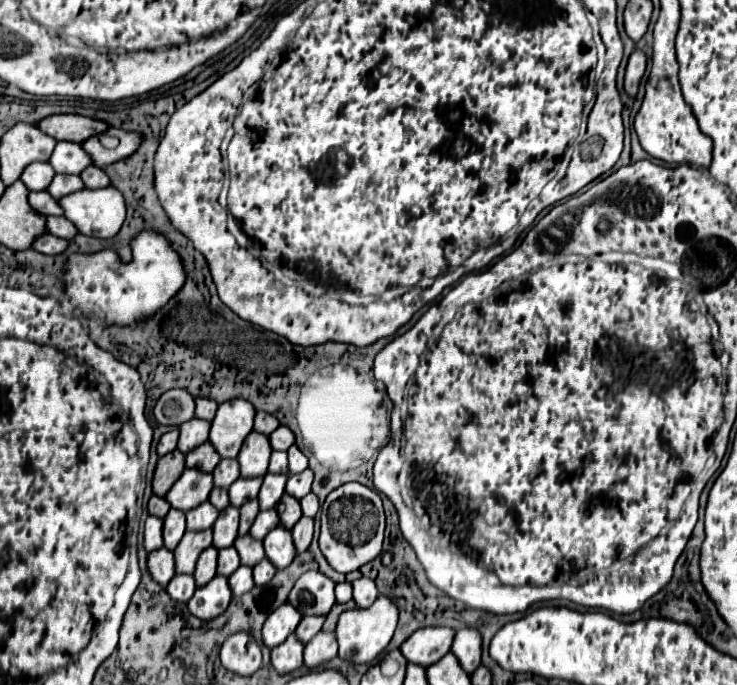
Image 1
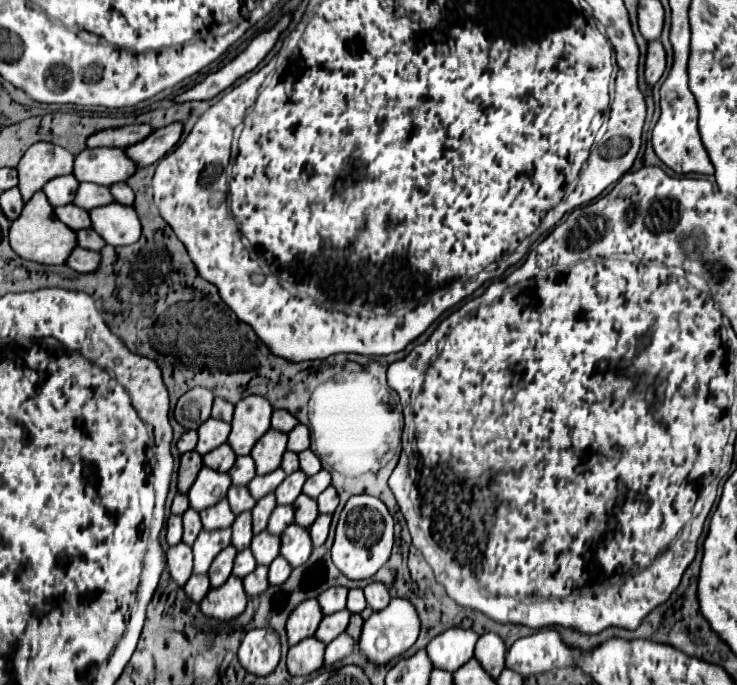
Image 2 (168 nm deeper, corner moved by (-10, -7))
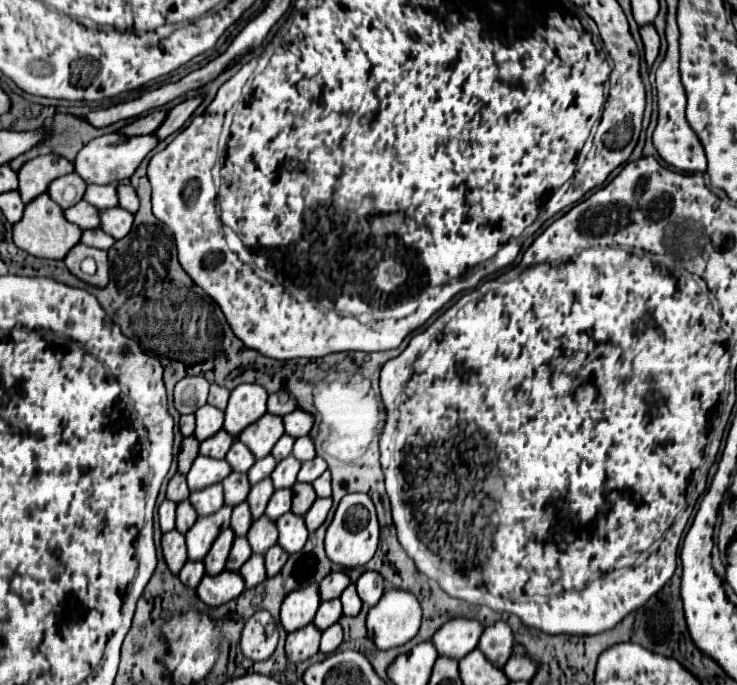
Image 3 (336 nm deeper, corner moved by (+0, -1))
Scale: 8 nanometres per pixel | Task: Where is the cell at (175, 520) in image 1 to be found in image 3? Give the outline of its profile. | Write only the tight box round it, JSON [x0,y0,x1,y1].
[176,500,198,534]

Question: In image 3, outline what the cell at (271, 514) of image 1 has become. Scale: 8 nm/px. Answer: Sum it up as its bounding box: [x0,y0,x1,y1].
[266,488,294,520]

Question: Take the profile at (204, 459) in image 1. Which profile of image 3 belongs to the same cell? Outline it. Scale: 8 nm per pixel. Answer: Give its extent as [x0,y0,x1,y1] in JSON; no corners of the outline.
[200,430,236,458]

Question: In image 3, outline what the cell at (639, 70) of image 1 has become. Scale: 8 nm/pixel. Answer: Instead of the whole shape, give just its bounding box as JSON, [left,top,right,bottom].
[640,24,660,66]

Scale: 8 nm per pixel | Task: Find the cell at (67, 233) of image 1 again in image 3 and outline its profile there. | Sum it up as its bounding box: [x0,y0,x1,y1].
[82,228,114,250]

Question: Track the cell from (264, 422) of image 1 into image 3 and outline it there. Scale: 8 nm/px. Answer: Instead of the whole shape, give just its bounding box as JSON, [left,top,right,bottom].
[268,392,298,416]

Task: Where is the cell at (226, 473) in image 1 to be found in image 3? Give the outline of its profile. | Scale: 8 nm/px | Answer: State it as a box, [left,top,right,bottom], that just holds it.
[226,440,256,472]

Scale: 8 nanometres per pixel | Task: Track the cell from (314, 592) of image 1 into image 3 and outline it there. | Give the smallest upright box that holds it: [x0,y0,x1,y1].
[320,572,350,600]

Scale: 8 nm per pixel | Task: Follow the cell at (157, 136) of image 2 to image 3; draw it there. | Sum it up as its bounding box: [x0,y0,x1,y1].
[154,94,204,140]

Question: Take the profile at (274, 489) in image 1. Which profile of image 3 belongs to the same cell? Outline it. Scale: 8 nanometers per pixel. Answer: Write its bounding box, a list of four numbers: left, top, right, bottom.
[272,456,302,488]

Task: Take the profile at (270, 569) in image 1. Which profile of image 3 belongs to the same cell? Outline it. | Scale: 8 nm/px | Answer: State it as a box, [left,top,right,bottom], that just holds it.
[264,544,288,576]

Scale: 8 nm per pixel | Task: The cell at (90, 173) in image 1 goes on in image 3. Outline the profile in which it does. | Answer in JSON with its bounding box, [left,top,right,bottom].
[118,184,140,214]

